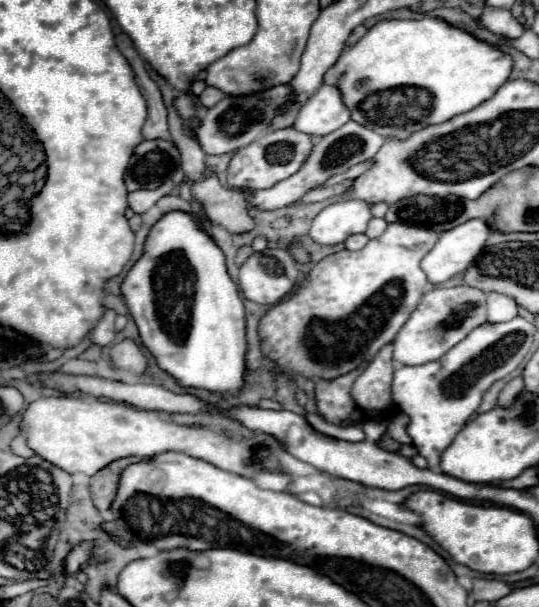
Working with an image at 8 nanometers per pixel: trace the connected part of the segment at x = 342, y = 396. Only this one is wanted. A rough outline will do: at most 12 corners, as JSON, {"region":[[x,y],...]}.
{"region":[[362,368],[316,382],[318,414],[342,424],[356,408],[350,388]]}

